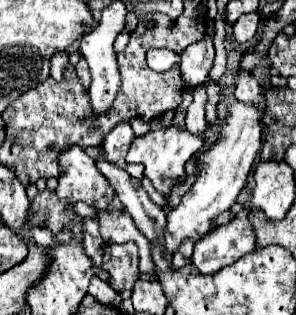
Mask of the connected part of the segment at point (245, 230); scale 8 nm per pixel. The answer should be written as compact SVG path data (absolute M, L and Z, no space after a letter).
M250 210L238 212L228 224L214 228L204 240L198 240L192 254L192 264L200 274L216 274L224 266L234 264L244 254L256 250L254 228L248 220Z

